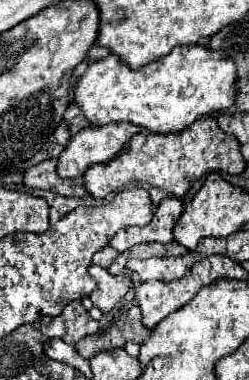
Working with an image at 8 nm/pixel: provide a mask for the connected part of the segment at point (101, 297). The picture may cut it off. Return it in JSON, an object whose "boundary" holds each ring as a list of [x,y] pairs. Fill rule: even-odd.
{"boundary":[[[91,265],[89,273],[97,283],[97,289],[89,297],[91,297],[93,305],[99,307],[103,313],[111,311],[115,307],[115,303],[131,287],[131,277],[129,275],[111,275],[107,269],[97,267],[97,265]]]}

